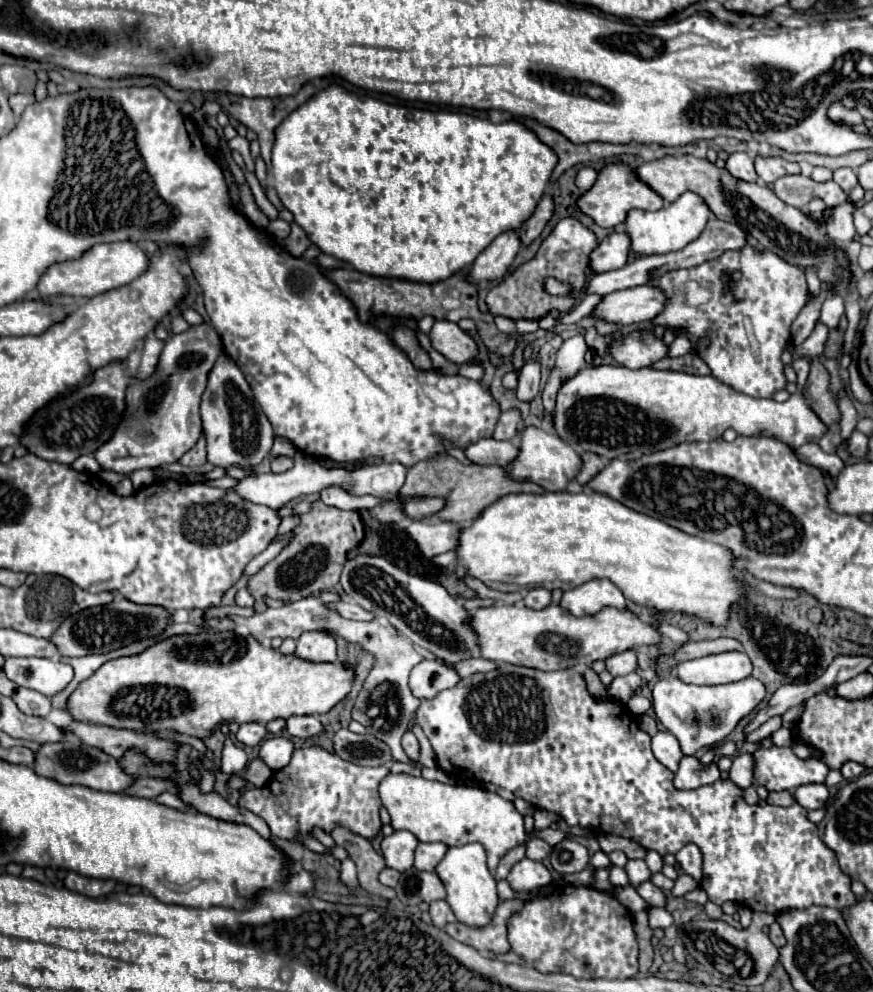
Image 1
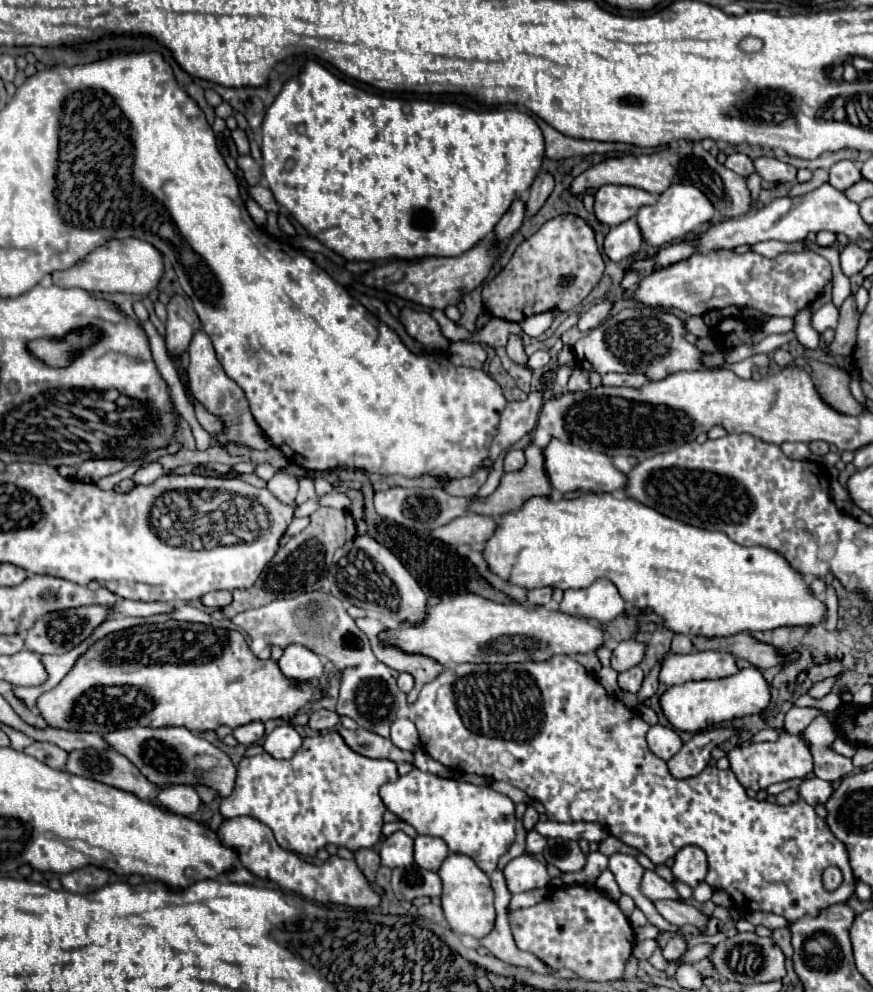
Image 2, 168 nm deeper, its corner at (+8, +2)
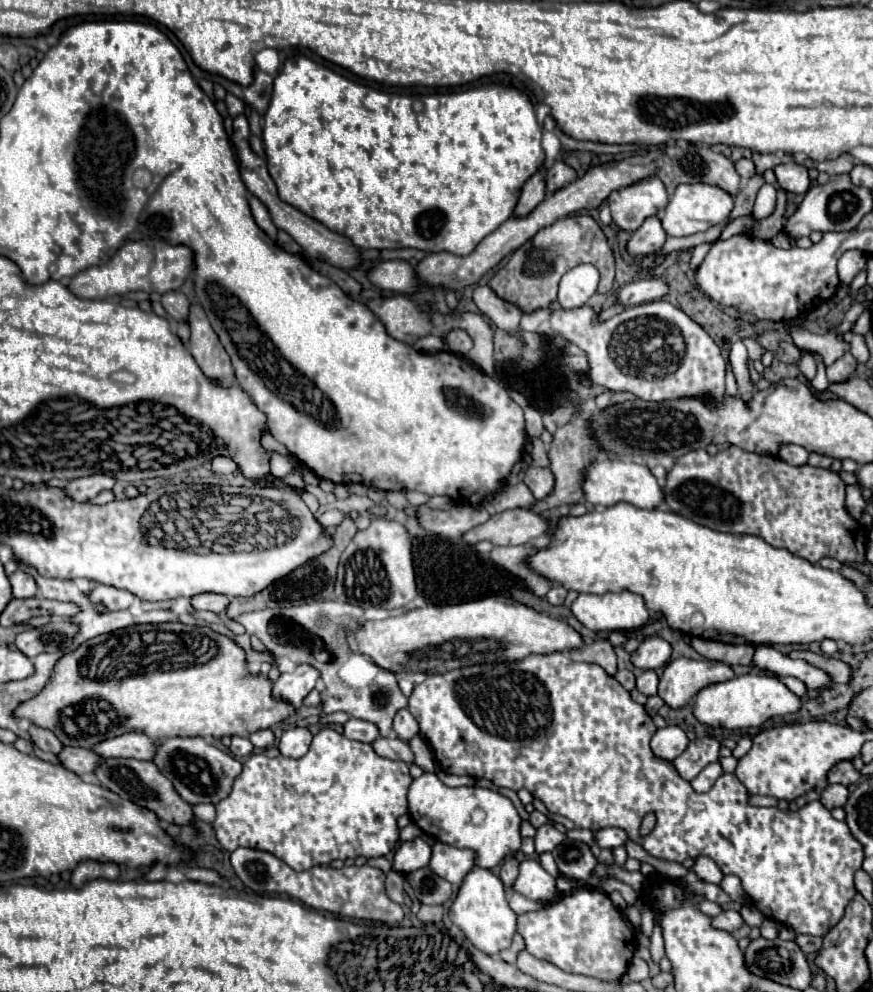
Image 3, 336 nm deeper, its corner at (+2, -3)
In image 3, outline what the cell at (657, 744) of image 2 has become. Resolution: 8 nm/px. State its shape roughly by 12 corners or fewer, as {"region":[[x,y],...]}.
{"region":[[681,727],[657,729],[651,749],[657,757],[673,761],[689,745]]}

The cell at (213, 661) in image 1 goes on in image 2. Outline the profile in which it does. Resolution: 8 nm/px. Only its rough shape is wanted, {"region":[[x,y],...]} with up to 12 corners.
{"region":[[167,620],[95,642],[49,726],[237,728],[323,690],[237,630]]}

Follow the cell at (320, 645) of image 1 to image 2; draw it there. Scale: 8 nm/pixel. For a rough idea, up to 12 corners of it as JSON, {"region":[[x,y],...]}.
{"region":[[307,646],[285,648],[279,668],[297,682],[323,674],[321,658]]}

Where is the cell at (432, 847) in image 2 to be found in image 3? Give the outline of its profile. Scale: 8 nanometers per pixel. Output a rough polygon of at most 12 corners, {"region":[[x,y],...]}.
{"region":[[433,845],[429,869],[461,885],[475,867],[475,851]]}

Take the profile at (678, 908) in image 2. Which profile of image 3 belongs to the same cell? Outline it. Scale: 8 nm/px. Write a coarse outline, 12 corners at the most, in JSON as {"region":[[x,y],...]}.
{"region":[[739,911],[713,917],[713,927],[735,931],[743,927]]}

